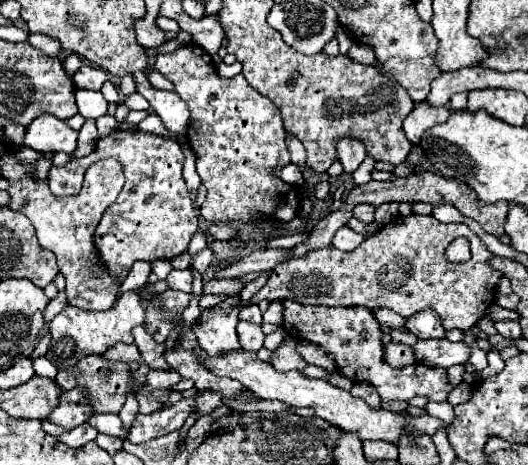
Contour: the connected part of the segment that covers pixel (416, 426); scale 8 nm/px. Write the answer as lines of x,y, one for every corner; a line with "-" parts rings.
243,351
243,353
229,353
227,357
207,357
205,363
209,365
209,369
213,369
217,375
221,377
231,377
241,381
247,389
251,389
259,399
277,399
287,403
289,407
313,407
315,415
329,421
331,425
343,429
343,431
353,431
359,433
359,437
365,439
385,439
385,441
399,441
401,435
429,435
433,437
439,429
445,429
447,425
441,419
429,417
429,415
421,415
415,417
407,411
403,413
395,413
395,411
387,411
387,409
373,409
369,407
365,401
359,401
355,397
351,397
349,391
343,391
335,385
329,385
327,381
317,381
317,379
309,379
303,377
299,371
275,371
271,363
259,361
255,357
255,353

